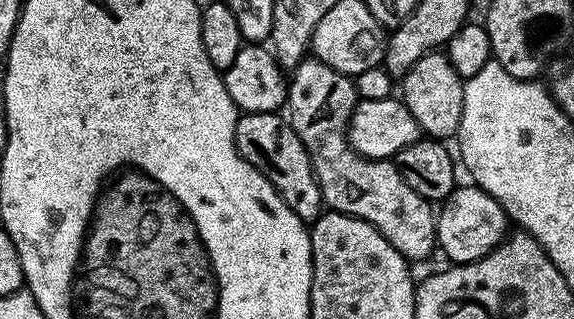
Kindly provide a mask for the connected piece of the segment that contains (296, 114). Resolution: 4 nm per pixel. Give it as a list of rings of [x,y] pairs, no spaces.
[[[306,58],[302,60],[298,68],[292,69],[291,79],[287,84],[287,109],[291,117],[291,123],[295,134],[303,142],[303,146],[309,151],[309,157],[313,163],[313,173],[321,187],[321,199],[326,209],[334,212],[342,212],[348,216],[359,218],[371,226],[375,226],[399,250],[399,254],[410,262],[425,260],[437,248],[437,221],[435,208],[430,201],[425,200],[399,174],[396,163],[392,159],[369,160],[360,156],[349,145],[348,126],[351,114],[358,102],[357,86],[354,77],[344,76],[339,70],[331,70],[322,60]]]

